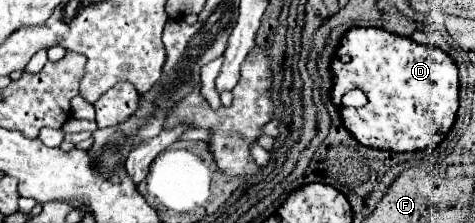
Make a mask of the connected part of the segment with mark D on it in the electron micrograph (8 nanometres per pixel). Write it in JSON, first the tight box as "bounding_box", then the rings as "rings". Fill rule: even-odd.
{"bounding_box":[331,28,459,152],"rings":[[[353,28],[341,40],[331,72],[335,106],[341,104],[343,94],[351,88],[361,88],[367,94],[367,106],[343,106],[343,122],[357,142],[369,148],[393,152],[435,149],[455,122],[459,70],[453,58],[433,44],[421,44],[381,28]]]}

